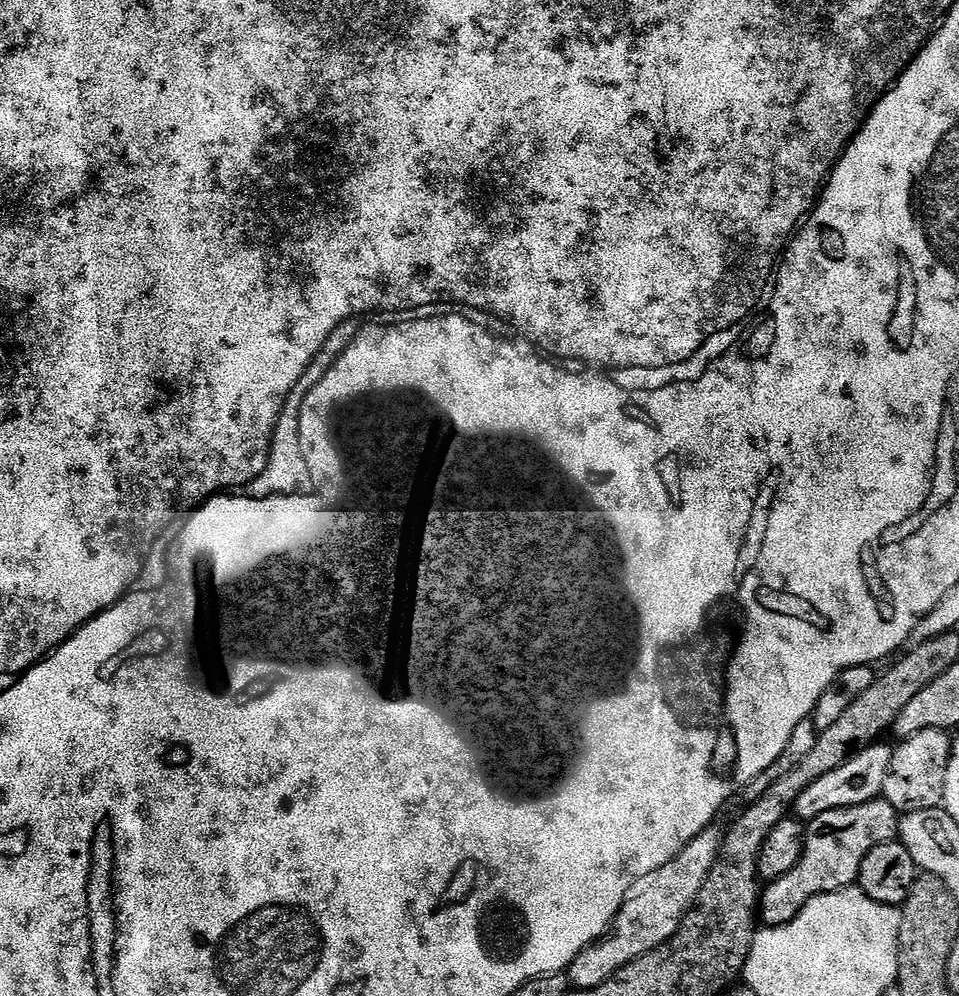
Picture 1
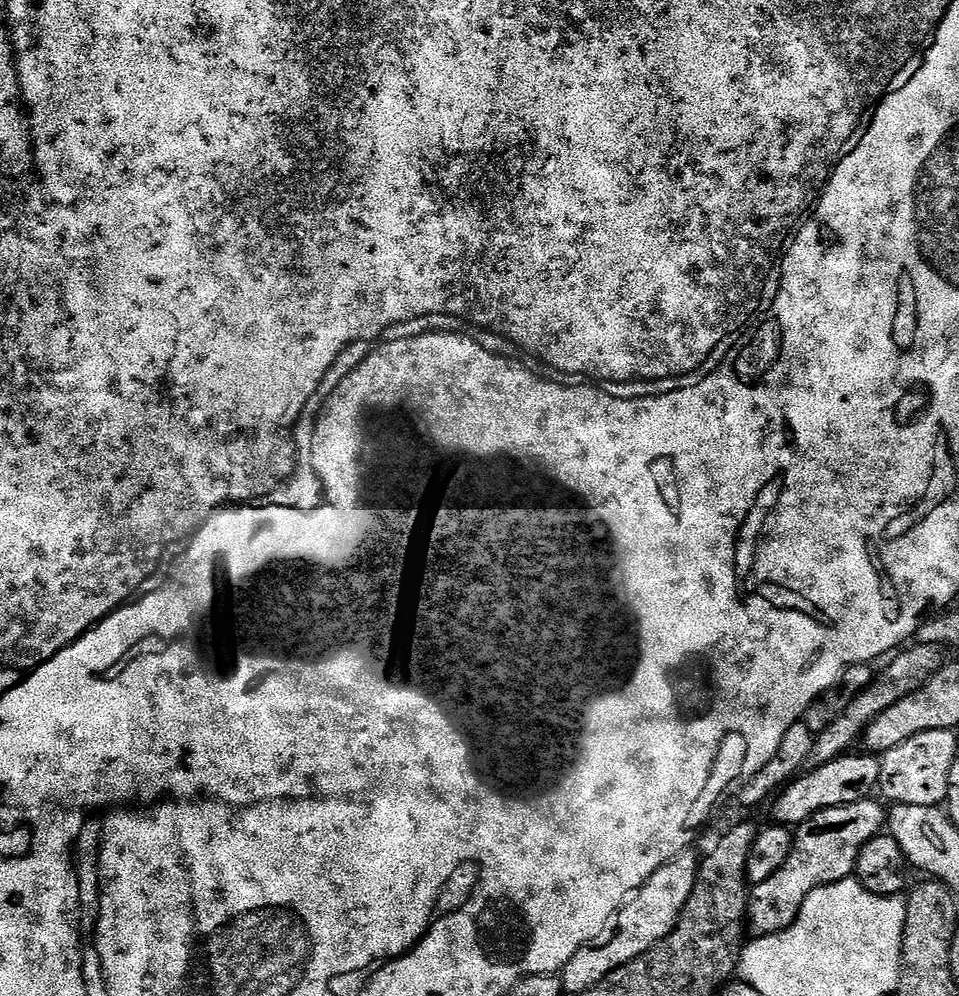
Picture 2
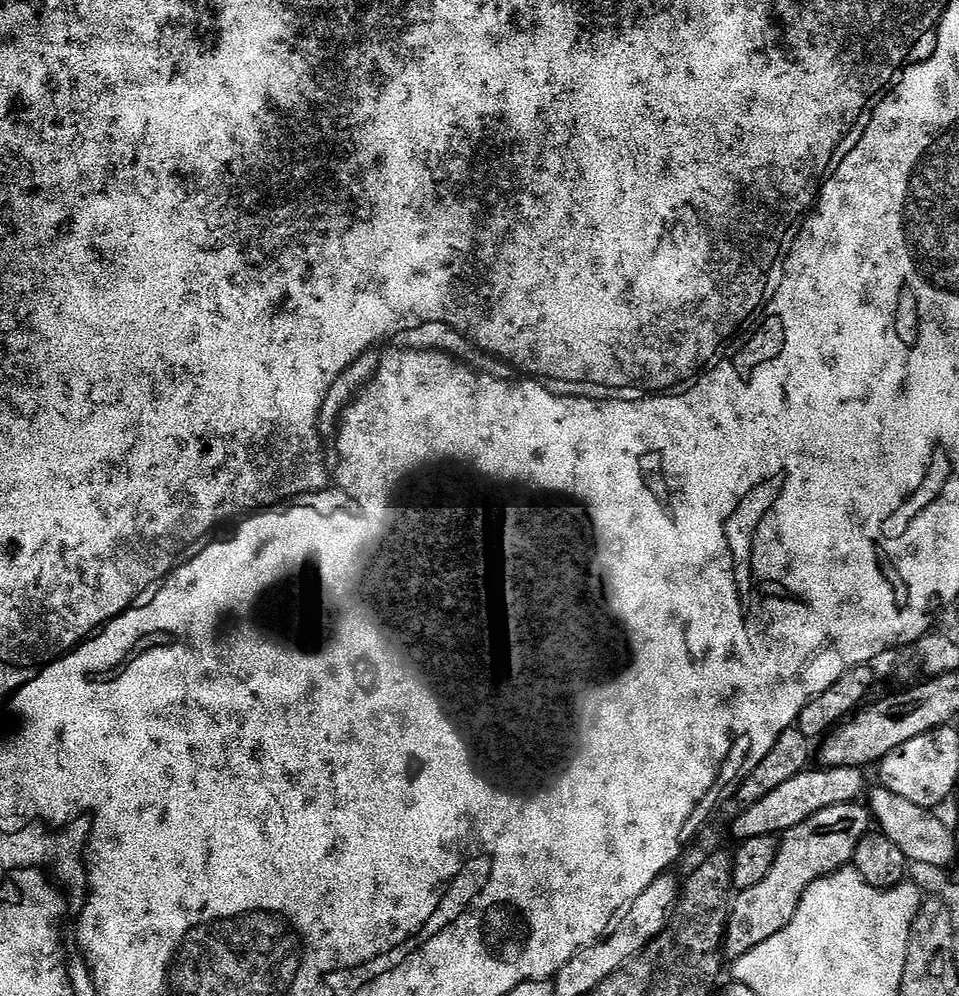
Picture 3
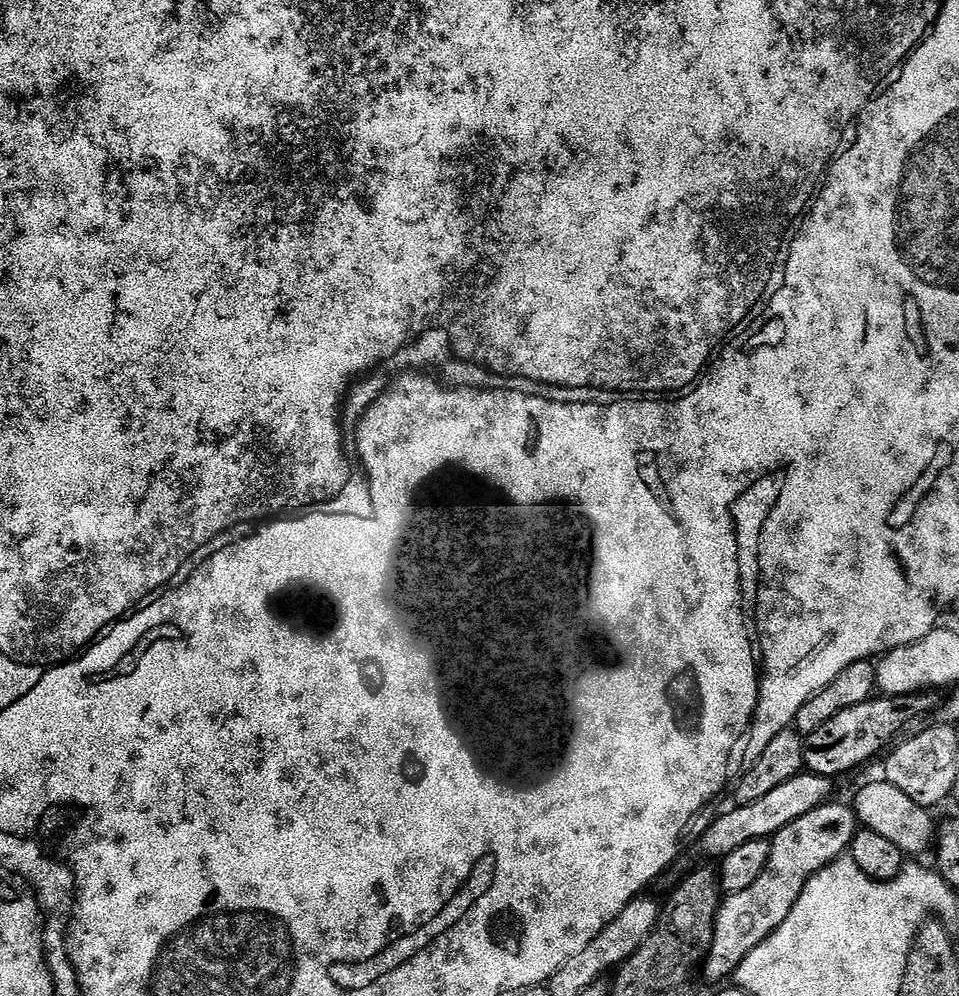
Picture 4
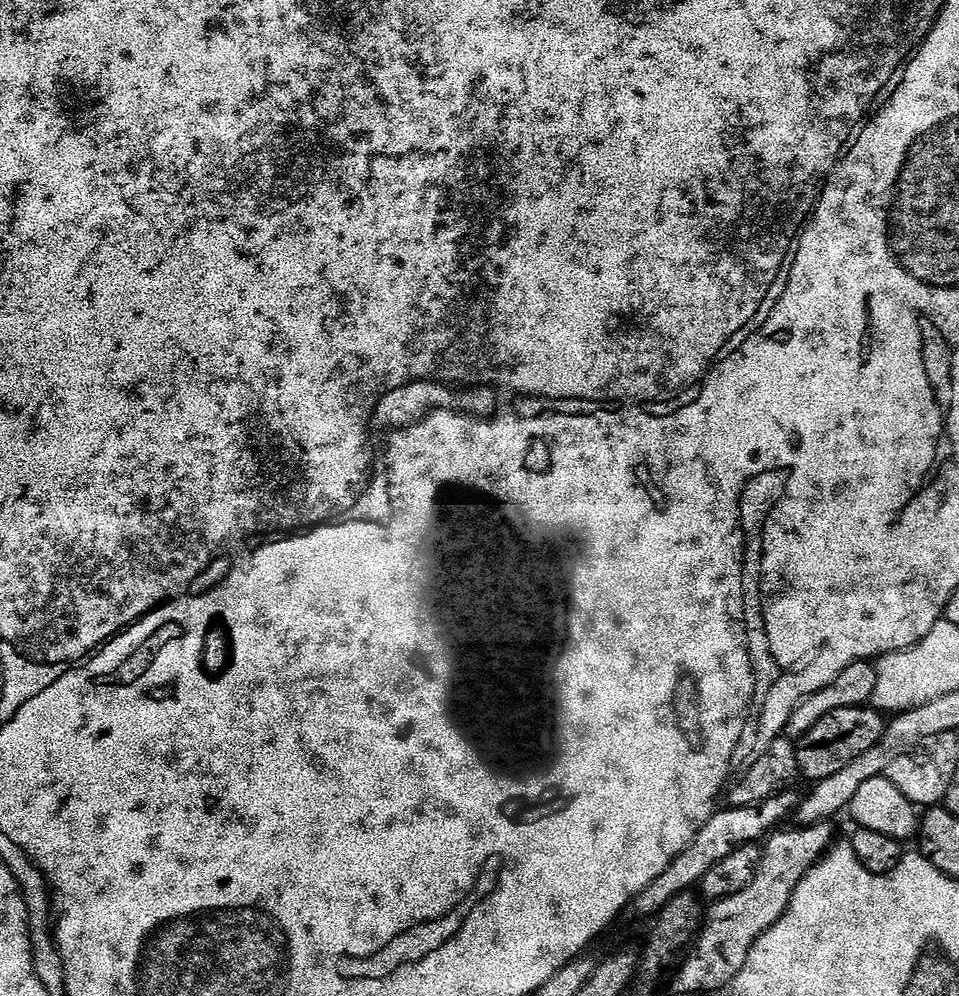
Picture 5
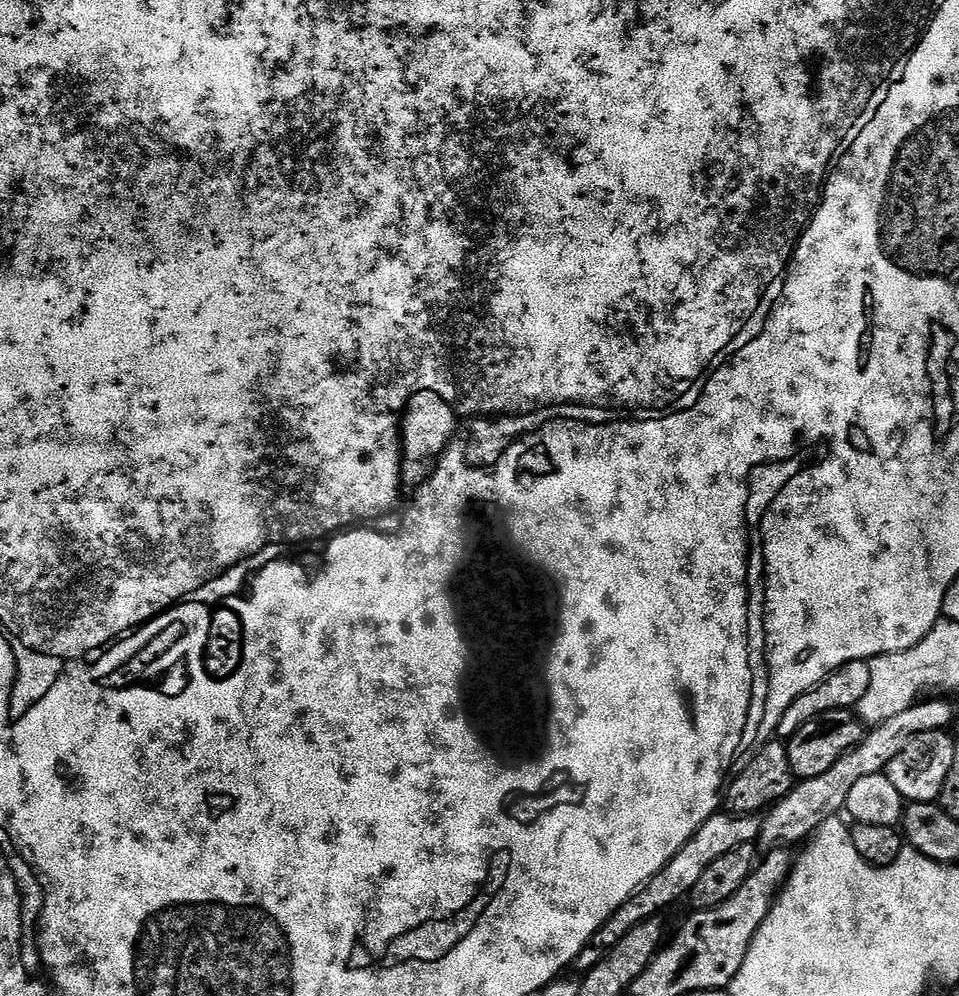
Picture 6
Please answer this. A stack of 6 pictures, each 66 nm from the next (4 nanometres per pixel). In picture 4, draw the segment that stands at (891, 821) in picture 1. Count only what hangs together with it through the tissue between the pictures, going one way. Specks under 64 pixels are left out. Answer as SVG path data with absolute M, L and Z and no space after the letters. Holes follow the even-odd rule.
M829 802L821 808L815 808L798 822L790 822L790 826L782 826L776 835L771 837L770 862L766 862L766 870L762 870L758 882L747 890L725 895L720 901L720 909L714 922L714 938L704 957L702 976L708 980L724 980L735 977L738 966L786 918L790 918L790 910L798 902L806 882L814 874L818 874L835 860L841 859L851 849L852 839L858 831L856 813L844 804Z

